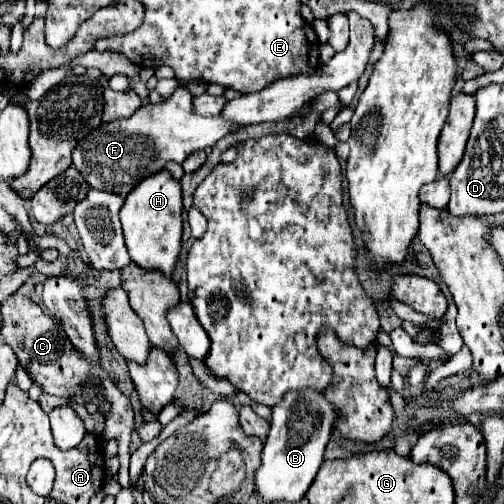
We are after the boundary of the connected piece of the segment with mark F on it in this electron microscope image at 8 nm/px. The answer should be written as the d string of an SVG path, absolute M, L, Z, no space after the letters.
M178 86L166 102L144 104L132 116L102 122L96 130L86 134L72 152L72 166L80 170L90 188L108 190L124 198L146 176L162 170L166 162L174 160L182 164L192 152L214 146L222 136L238 128L240 126L232 126L232 122L222 116L206 118L194 114L192 95L184 86Z

